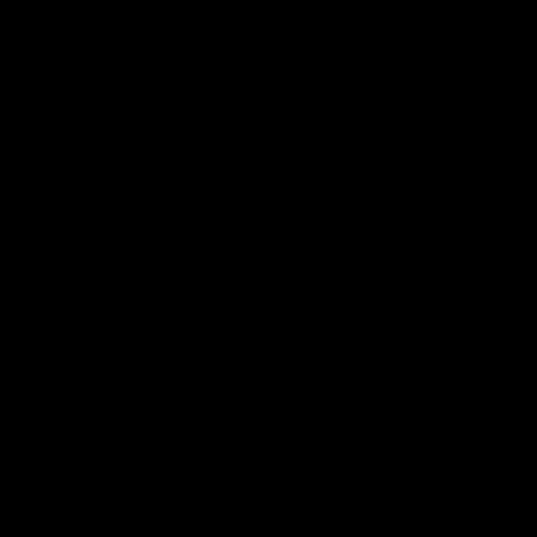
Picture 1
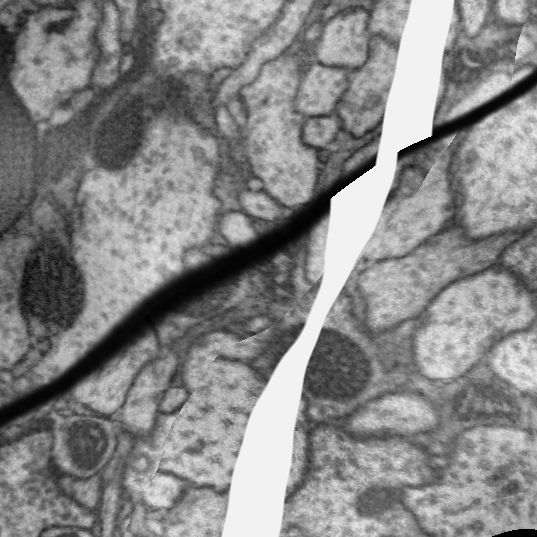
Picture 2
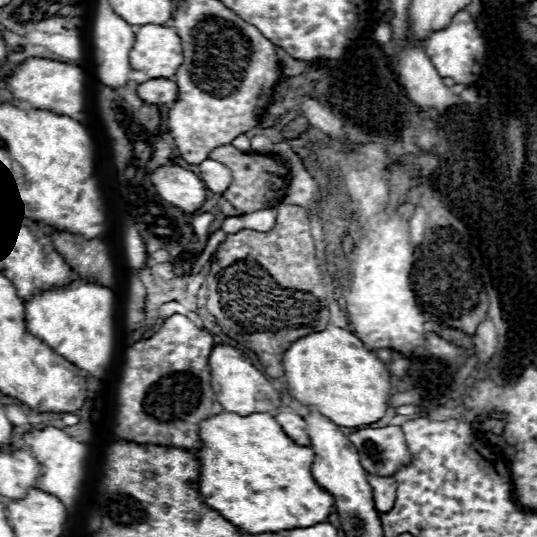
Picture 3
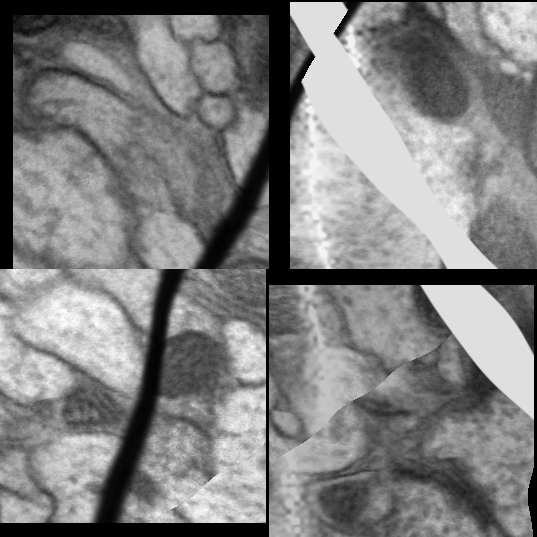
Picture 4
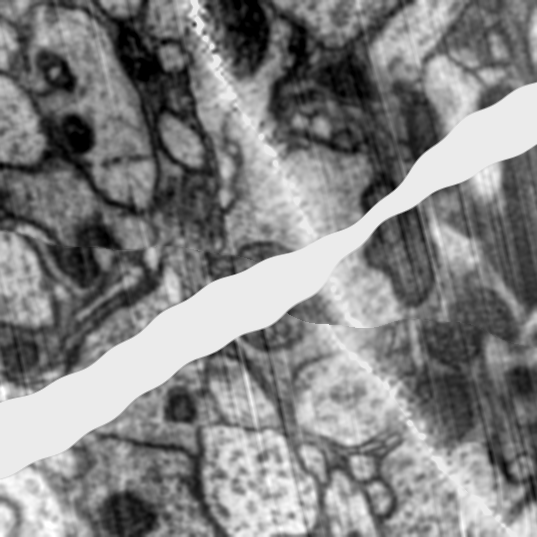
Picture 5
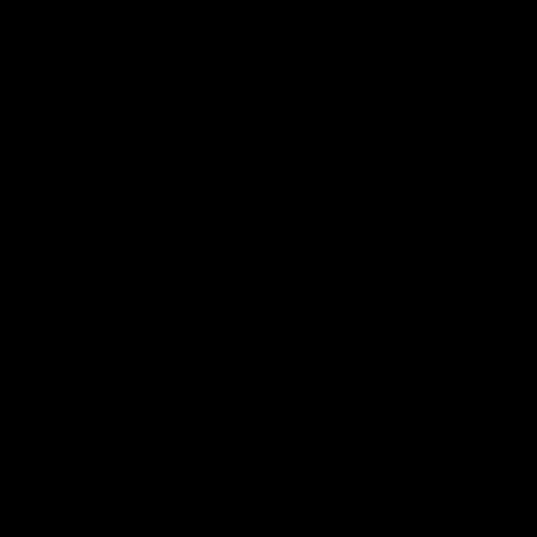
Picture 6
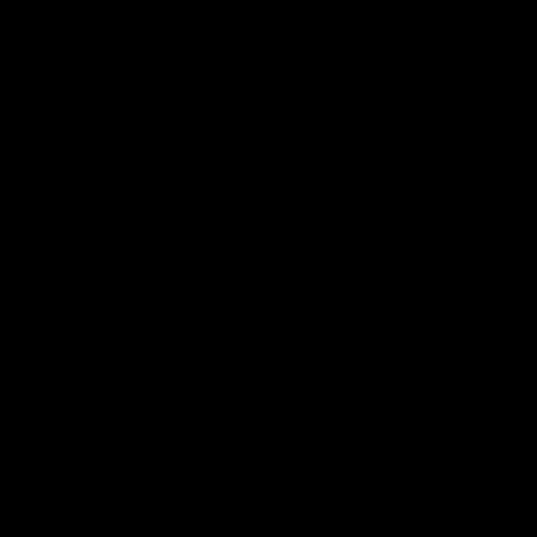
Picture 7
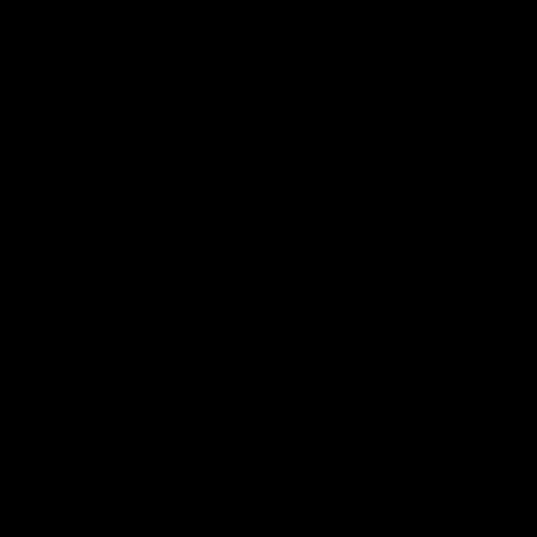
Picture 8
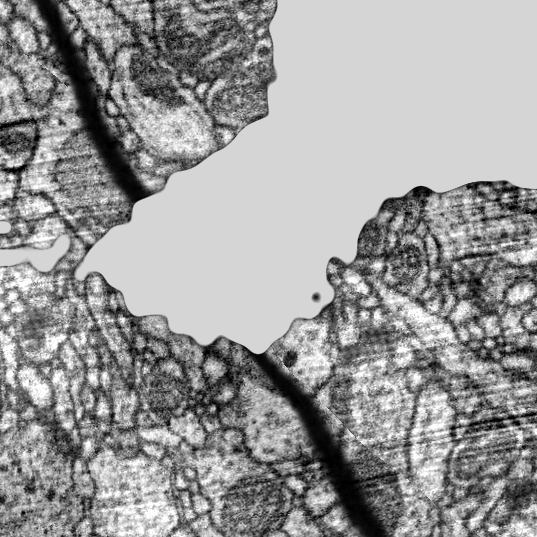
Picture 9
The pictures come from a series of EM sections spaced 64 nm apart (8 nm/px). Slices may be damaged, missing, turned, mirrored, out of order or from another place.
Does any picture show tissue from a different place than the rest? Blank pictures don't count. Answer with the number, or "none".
9

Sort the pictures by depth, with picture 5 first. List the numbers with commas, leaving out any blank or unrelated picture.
5, 3, 4, 2

